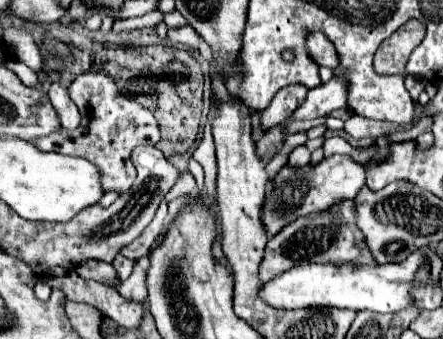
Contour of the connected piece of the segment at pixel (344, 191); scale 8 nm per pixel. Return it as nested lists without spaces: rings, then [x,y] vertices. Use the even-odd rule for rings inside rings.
[[[388,136],[376,138],[376,142],[364,150],[374,150],[372,158],[368,164],[358,164],[352,156],[330,156],[324,158],[318,166],[306,164],[304,168],[292,170],[292,168],[282,168],[280,174],[274,178],[272,186],[268,186],[266,192],[266,208],[264,208],[264,220],[266,220],[266,232],[274,236],[280,228],[290,224],[290,220],[298,216],[306,216],[310,212],[322,212],[330,208],[336,200],[344,198],[356,198],[362,186],[366,186],[366,170],[368,166],[376,166],[382,160],[390,156],[390,148],[394,142],[390,142]]]

